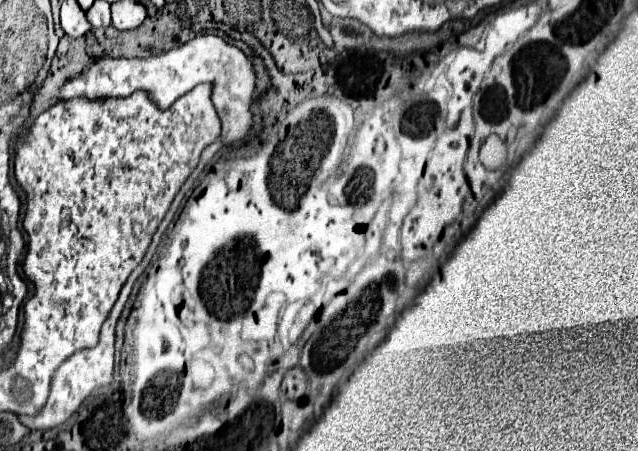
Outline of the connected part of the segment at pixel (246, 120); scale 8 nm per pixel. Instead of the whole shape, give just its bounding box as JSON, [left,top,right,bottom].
[58,36,254,168]

